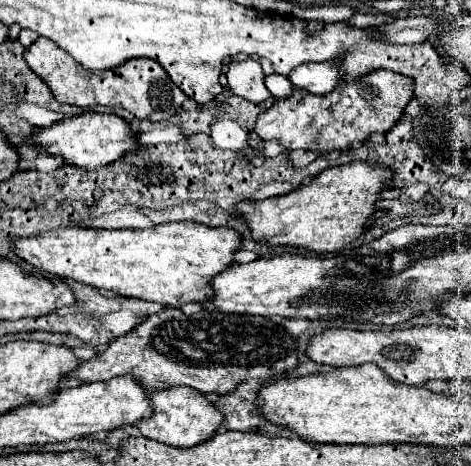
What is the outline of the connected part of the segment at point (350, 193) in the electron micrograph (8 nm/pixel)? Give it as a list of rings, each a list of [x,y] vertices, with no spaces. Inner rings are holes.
[[[353,161],[341,167],[321,171],[311,183],[299,185],[297,189],[269,197],[263,201],[241,201],[237,203],[235,215],[245,221],[253,241],[269,247],[301,247],[313,253],[337,251],[355,241],[367,227],[375,201],[391,179],[391,171],[381,165],[369,165]]]

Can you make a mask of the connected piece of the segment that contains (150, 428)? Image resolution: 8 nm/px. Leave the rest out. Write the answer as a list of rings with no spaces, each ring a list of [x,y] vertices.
[[[171,387],[171,389],[163,389],[163,391],[155,391],[149,395],[153,413],[147,419],[141,419],[135,423],[135,427],[141,431],[143,437],[165,443],[165,445],[173,445],[173,447],[195,447],[203,441],[207,441],[221,425],[223,415],[213,407],[211,401],[205,399],[205,395],[201,395],[195,389],[187,389],[187,387]]]

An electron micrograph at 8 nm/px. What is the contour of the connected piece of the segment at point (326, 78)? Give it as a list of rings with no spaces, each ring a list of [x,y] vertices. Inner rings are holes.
[[[333,61],[303,63],[287,77],[299,89],[305,89],[313,95],[327,95],[337,87],[337,65],[333,65]]]

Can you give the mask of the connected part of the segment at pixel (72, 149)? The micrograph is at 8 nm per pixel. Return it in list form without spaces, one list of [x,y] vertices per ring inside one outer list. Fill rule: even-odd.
[[[87,111],[83,115],[57,121],[51,127],[37,129],[35,135],[31,137],[31,147],[41,149],[47,155],[61,157],[65,163],[75,165],[75,167],[99,169],[99,167],[109,165],[115,159],[123,157],[131,149],[135,149],[137,141],[133,137],[133,131],[129,129],[129,123],[125,123],[121,117],[117,117],[113,113]]]

